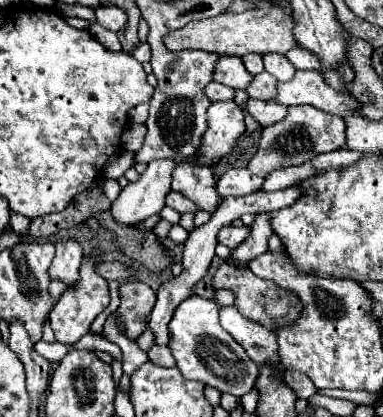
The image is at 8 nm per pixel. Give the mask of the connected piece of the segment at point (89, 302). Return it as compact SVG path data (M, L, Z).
M84 257L82 259L82 267L80 267L80 283L76 287L70 287L62 293L60 301L54 305L52 313L50 313L50 327L54 331L54 337L58 343L64 345L74 345L82 335L86 335L90 331L92 321L96 319L96 315L100 315L108 303L110 303L110 293L108 293L108 283L106 279L98 277L94 267L100 261L94 257Z

